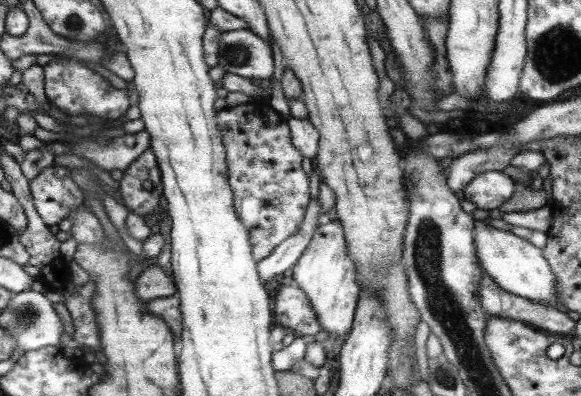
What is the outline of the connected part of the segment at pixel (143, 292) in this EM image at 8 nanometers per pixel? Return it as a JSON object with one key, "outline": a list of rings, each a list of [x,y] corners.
{"outline":[[[153,265],[144,269],[136,280],[137,297],[150,302],[161,297],[176,295],[173,279],[165,270]]]}

